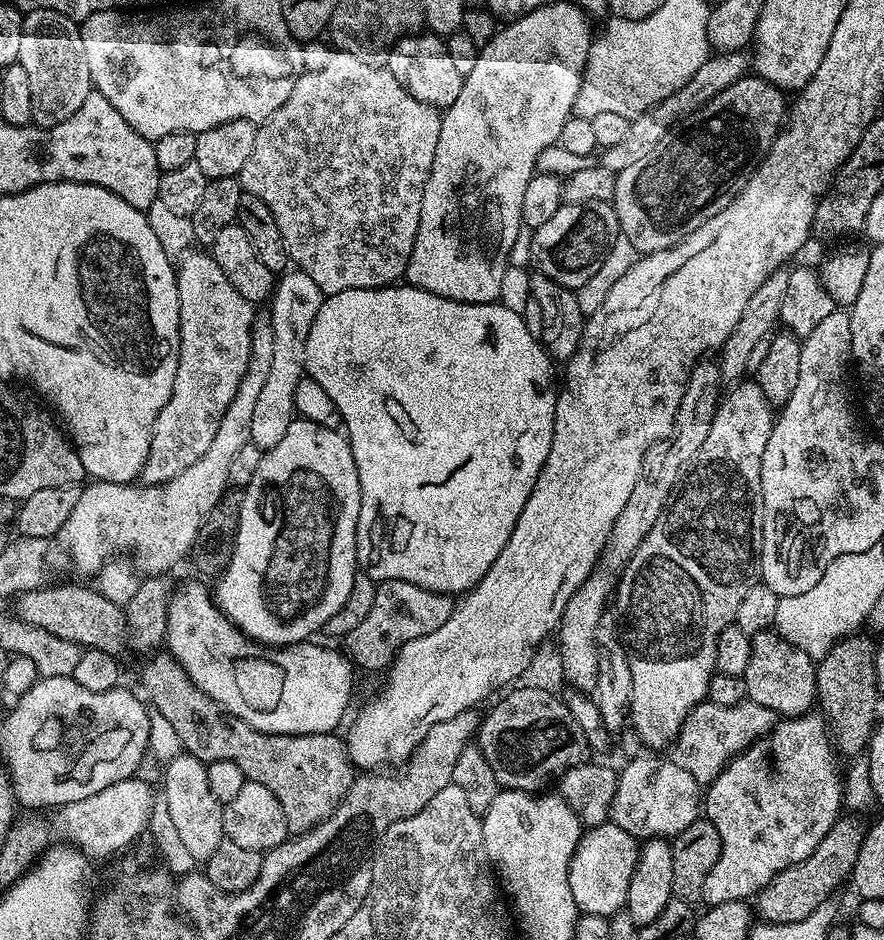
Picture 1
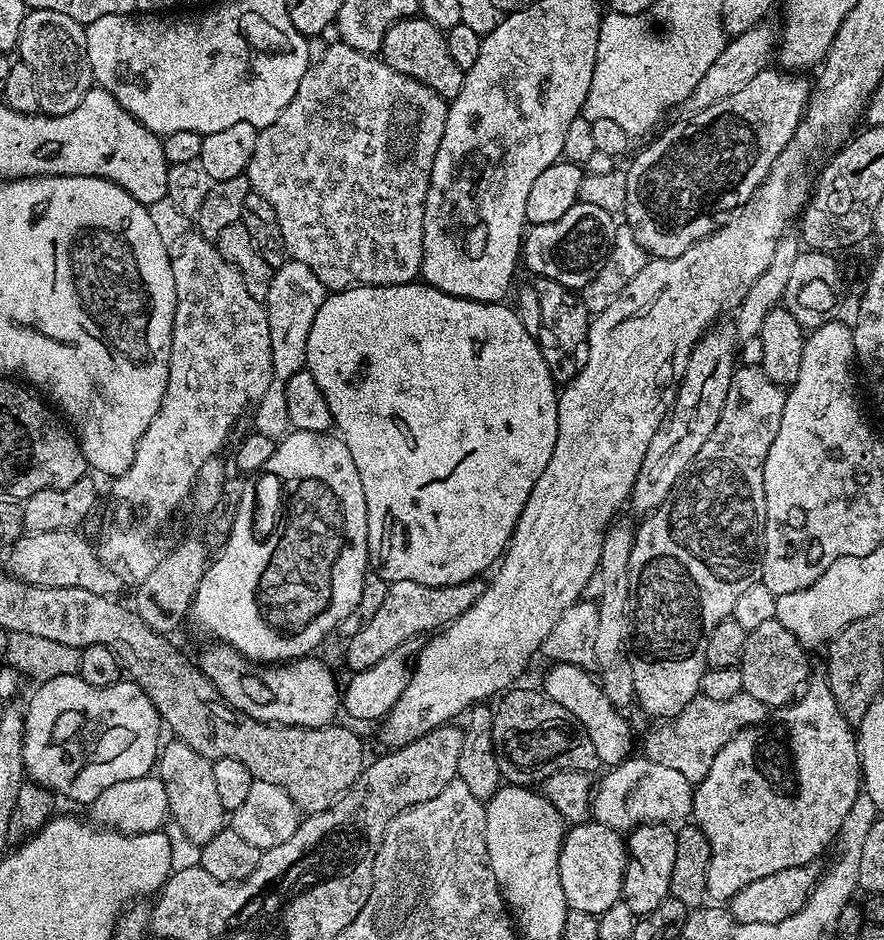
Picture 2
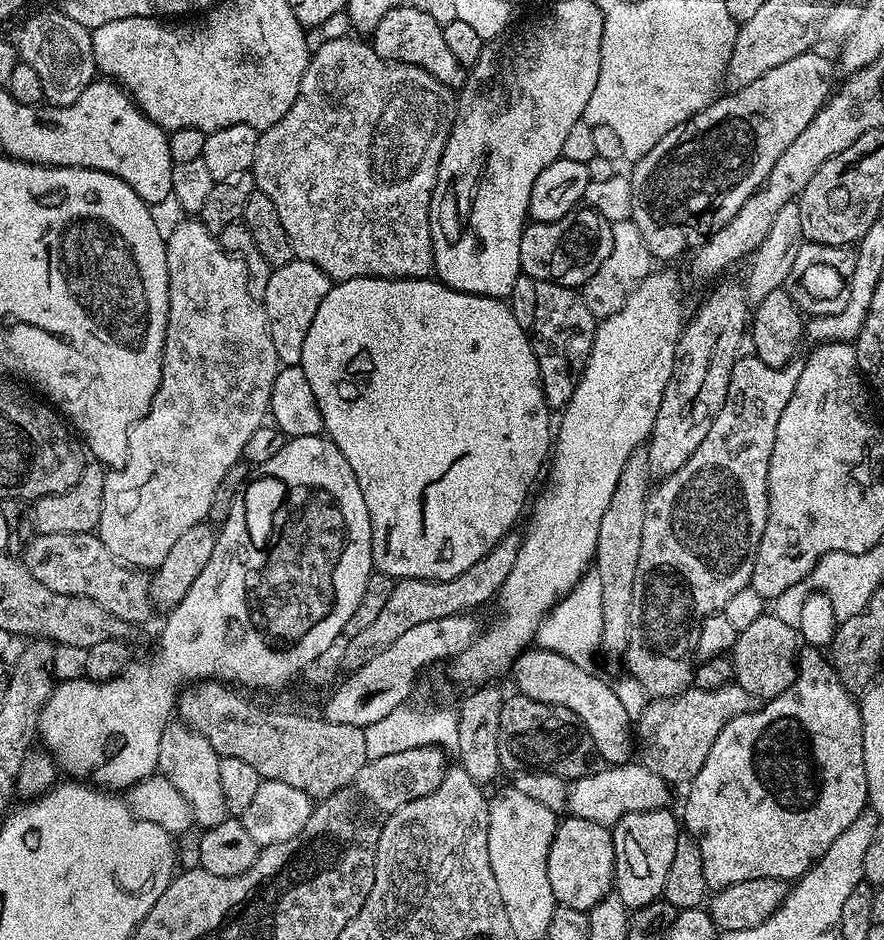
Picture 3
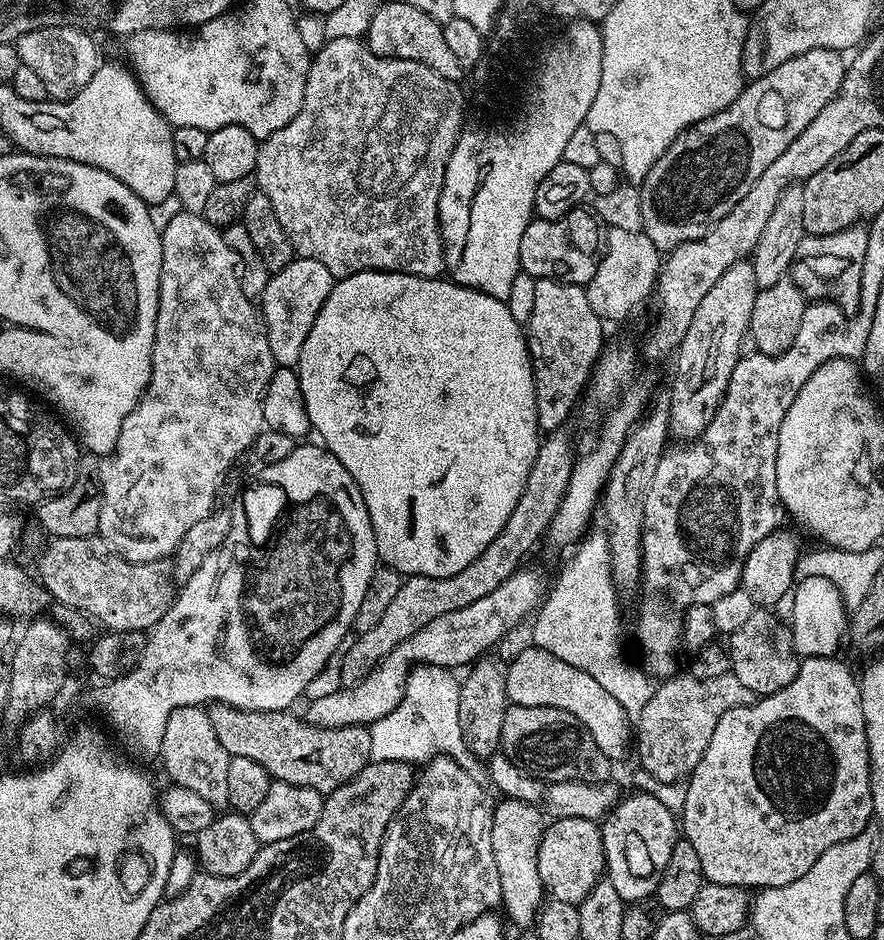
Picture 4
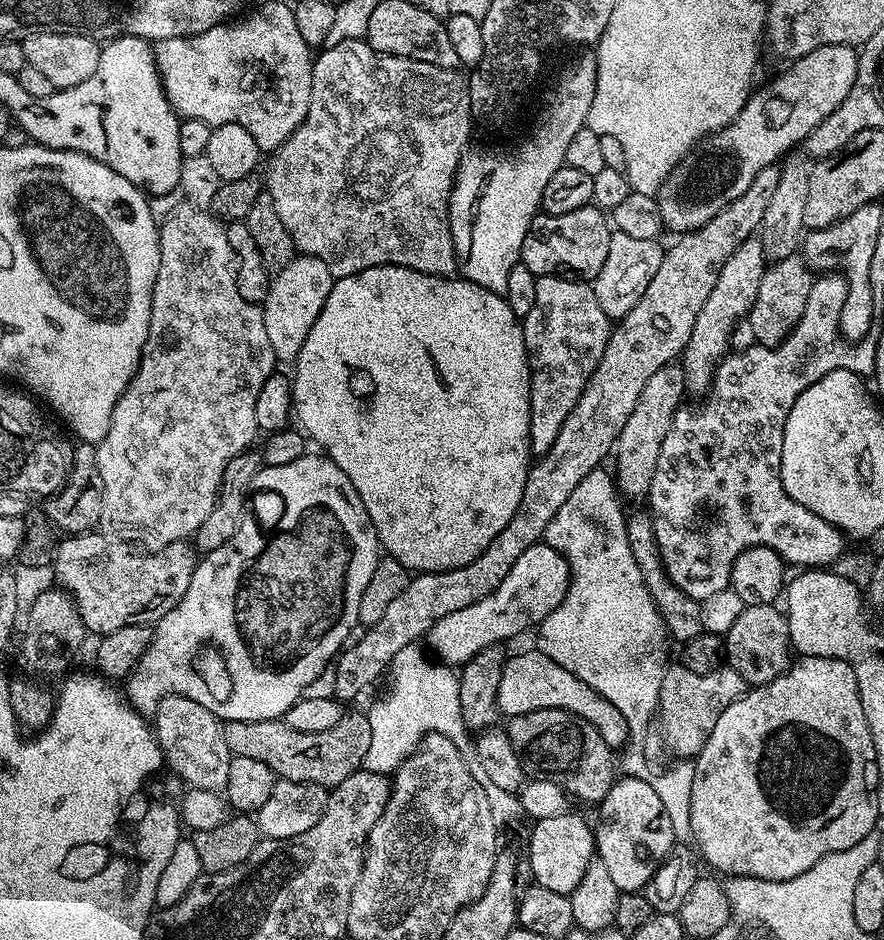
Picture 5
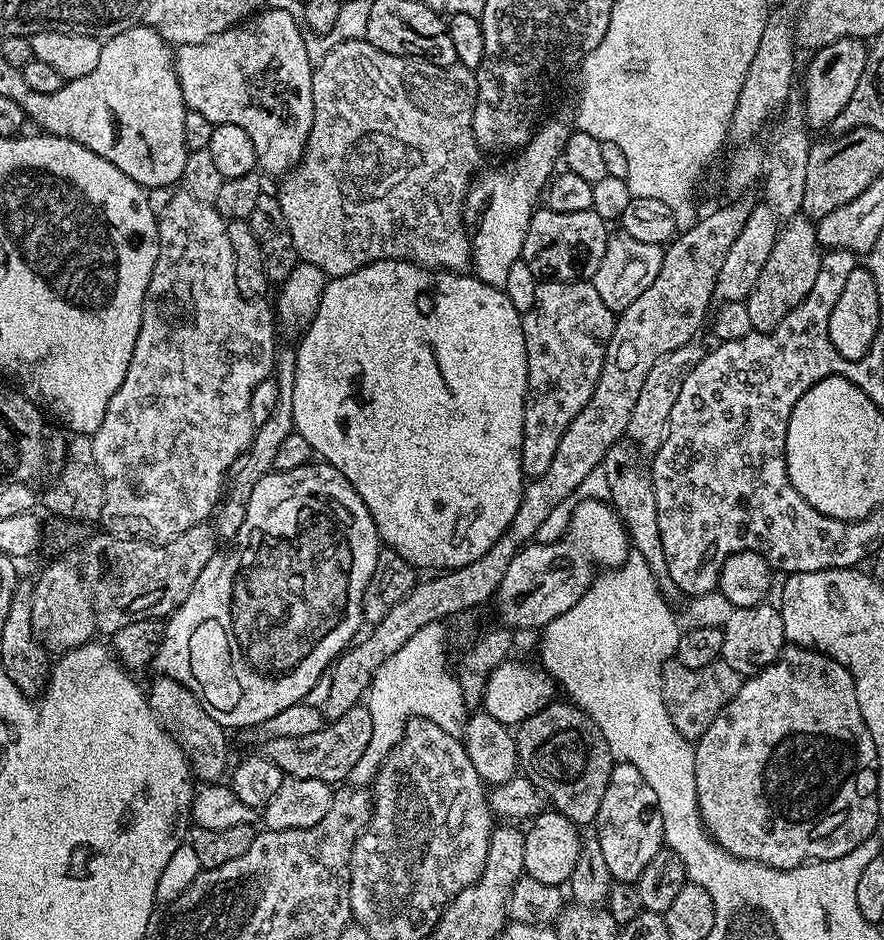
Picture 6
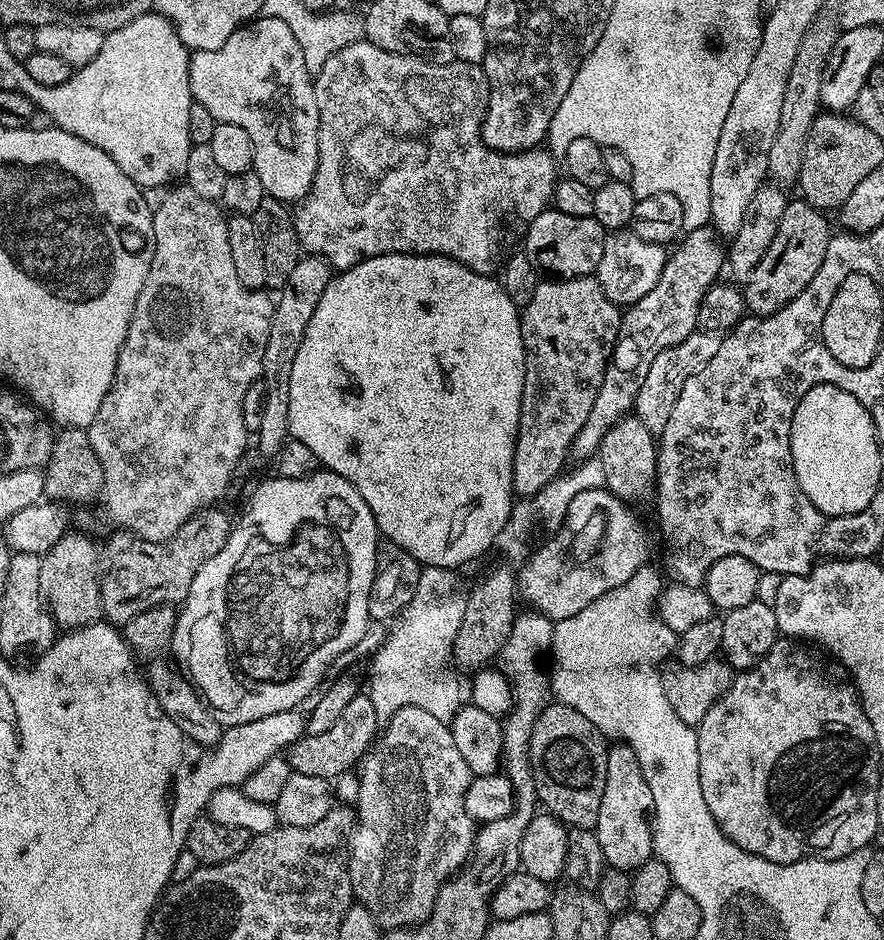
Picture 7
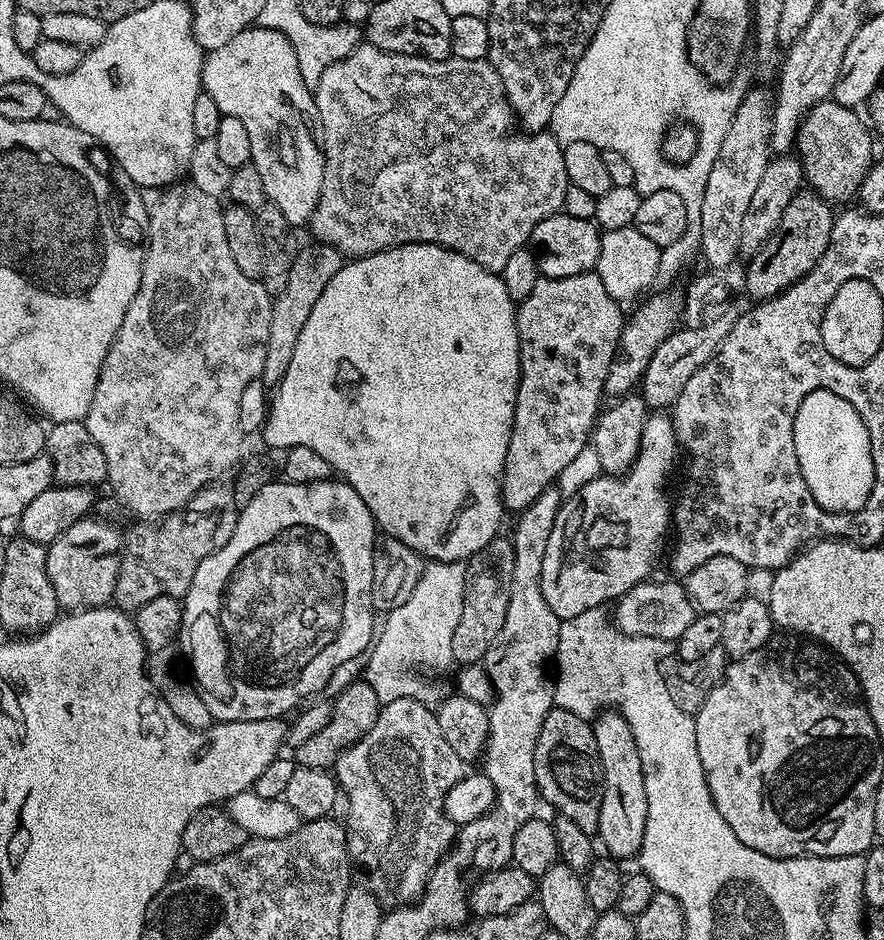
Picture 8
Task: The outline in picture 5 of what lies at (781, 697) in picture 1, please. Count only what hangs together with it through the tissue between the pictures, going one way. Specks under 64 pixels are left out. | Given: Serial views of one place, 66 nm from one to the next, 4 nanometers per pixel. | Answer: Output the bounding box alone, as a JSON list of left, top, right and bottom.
[724,604,790,685]

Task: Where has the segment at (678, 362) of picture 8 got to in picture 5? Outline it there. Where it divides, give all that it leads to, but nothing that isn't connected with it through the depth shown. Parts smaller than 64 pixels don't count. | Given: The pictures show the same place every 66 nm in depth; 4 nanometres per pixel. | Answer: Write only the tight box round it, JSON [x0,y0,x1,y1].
[614,362,686,497]

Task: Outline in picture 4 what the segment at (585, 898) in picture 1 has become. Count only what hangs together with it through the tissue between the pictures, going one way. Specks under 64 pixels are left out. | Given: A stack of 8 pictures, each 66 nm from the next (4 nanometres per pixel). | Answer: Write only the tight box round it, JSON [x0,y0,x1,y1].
[538,818,605,906]

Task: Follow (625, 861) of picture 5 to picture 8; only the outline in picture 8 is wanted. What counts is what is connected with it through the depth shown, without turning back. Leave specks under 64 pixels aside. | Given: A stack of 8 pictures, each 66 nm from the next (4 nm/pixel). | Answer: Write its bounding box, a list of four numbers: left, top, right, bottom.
[592,710,646,862]

